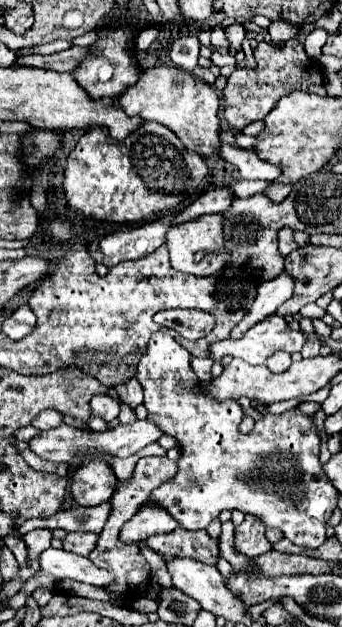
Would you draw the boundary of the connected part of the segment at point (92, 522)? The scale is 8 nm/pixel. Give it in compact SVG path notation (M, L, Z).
M103 503L97 507L73 507L73 509L61 509L53 517L47 519L35 519L25 521L25 525L19 527L19 537L25 537L33 529L65 529L71 531L85 531L85 533L101 533L107 517L111 515L111 503Z

